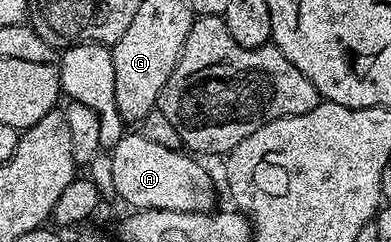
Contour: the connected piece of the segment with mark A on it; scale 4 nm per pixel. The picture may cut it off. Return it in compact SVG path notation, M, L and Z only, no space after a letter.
M125 133L110 156L115 194L122 202L129 203L129 208L211 212L217 206L211 173L199 163L199 158L183 150L165 149L154 141L146 141L139 133Z

